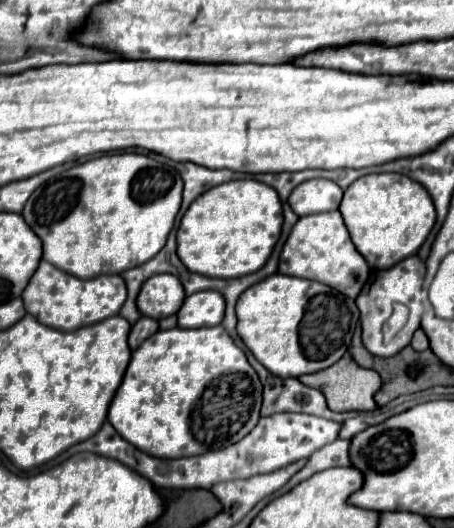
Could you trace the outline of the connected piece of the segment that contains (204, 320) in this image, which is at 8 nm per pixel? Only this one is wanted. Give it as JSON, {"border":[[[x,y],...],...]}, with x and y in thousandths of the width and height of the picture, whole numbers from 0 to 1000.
{"border":[[[447,549],[407,564],[399,587],[390,591],[394,621],[438,621],[438,617],[478,617],[491,606],[496,568],[482,553]]]}

